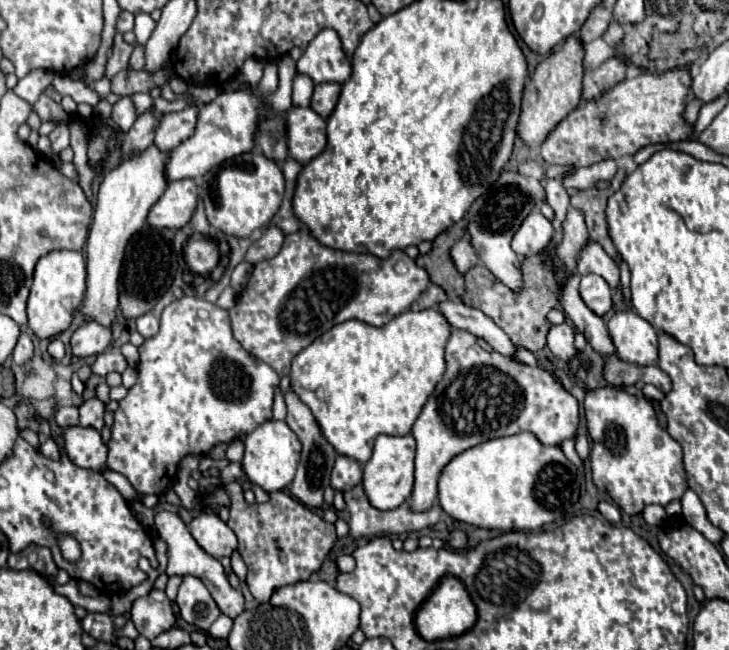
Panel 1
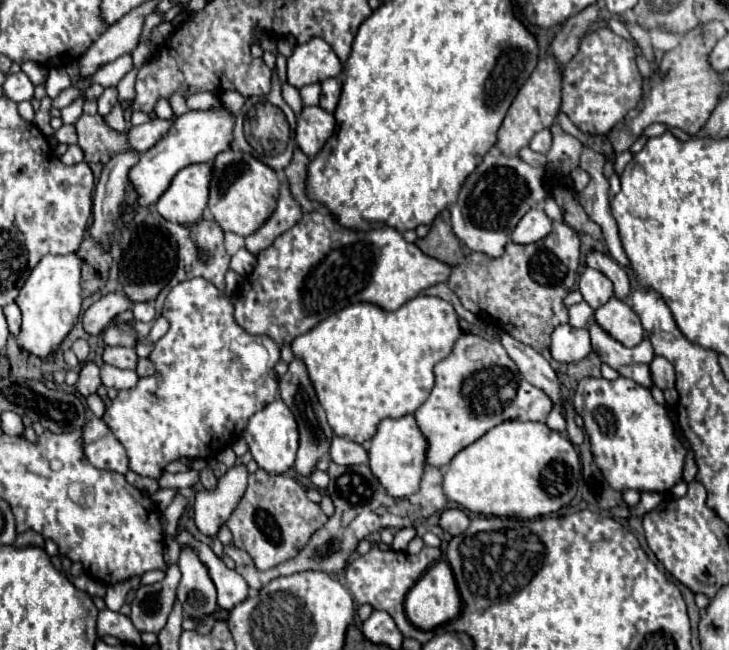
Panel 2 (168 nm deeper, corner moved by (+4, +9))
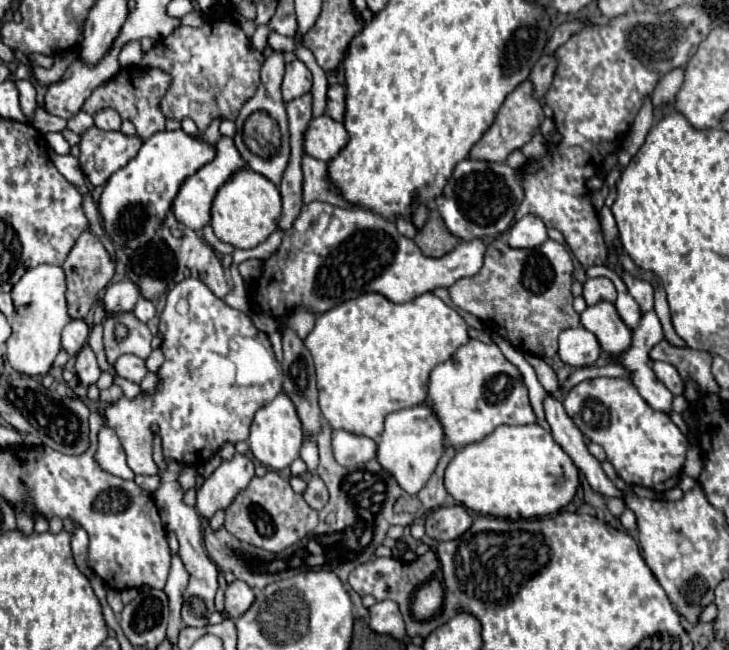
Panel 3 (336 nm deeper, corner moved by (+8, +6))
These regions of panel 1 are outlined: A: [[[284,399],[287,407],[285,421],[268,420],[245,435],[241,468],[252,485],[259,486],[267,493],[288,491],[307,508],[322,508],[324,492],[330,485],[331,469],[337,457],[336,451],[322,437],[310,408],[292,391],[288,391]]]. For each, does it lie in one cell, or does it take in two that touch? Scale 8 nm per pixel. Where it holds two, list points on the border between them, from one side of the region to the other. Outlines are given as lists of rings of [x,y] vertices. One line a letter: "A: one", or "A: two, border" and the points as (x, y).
A: two, border (285, 420), (285, 423), (296, 436), (300, 445), (299, 462), (287, 487), (288, 490)

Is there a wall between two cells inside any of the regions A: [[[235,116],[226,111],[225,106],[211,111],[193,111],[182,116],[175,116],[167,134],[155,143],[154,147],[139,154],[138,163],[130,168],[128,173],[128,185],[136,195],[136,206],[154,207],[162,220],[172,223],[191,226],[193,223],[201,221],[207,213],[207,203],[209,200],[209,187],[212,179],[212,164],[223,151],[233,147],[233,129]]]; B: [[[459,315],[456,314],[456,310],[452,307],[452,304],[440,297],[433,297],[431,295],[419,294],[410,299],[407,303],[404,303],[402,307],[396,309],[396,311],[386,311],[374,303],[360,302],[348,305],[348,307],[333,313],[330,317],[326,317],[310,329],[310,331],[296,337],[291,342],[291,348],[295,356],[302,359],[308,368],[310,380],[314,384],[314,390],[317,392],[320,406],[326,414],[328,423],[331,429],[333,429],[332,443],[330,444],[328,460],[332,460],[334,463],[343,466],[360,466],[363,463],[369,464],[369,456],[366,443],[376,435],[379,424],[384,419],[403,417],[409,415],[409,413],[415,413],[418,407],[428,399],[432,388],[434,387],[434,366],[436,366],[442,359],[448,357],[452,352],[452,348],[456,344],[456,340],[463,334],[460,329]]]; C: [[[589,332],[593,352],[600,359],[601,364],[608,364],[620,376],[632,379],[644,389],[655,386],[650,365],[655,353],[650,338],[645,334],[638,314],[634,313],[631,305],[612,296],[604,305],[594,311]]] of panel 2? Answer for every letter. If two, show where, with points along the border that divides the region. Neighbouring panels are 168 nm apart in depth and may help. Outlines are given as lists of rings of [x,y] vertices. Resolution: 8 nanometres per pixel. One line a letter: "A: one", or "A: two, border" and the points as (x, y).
A: two, border (210, 163), (197, 162), (184, 166), (171, 179), (169, 185), (159, 196), (154, 206)
B: two, border (334, 435), (345, 435), (365, 444)
C: two, border (592, 321), (625, 346), (634, 346), (645, 334)

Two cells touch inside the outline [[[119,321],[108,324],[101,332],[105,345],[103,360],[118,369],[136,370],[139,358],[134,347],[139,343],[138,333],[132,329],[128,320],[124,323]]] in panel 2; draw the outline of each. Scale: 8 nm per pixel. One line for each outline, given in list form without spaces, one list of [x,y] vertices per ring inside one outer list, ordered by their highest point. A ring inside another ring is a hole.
[[[116,320],[113,324],[108,324],[104,332],[101,332],[104,345],[136,347],[136,344],[139,343],[138,333],[132,329],[128,320],[125,320],[124,323],[118,323],[119,321]]]
[[[105,346],[103,360],[118,369],[136,370],[139,358],[133,347]]]

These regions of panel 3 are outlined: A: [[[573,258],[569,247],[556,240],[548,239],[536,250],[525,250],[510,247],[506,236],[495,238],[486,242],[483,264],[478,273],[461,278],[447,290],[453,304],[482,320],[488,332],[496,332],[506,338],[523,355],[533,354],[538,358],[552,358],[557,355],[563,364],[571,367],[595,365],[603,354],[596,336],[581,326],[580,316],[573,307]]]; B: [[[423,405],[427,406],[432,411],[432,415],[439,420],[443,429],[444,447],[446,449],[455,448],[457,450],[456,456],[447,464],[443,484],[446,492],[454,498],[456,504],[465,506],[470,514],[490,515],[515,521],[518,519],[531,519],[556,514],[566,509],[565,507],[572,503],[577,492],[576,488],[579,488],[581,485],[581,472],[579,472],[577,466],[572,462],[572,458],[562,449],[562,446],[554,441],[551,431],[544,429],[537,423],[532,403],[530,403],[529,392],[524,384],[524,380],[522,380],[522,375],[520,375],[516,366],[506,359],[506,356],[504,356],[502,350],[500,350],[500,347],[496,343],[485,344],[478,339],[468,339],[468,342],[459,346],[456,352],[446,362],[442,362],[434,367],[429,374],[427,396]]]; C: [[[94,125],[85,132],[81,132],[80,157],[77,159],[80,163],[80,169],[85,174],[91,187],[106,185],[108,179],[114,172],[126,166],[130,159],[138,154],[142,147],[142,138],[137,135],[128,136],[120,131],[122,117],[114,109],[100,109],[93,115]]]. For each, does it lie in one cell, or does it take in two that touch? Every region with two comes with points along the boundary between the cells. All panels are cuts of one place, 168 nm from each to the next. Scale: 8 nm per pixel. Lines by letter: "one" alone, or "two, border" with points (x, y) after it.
A: two, border (580, 325), (566, 327), (558, 335), (557, 354)
B: two, border (536, 423), (500, 424), (479, 441), (468, 443), (457, 451)
C: two, border (94, 125), (101, 129), (119, 130)

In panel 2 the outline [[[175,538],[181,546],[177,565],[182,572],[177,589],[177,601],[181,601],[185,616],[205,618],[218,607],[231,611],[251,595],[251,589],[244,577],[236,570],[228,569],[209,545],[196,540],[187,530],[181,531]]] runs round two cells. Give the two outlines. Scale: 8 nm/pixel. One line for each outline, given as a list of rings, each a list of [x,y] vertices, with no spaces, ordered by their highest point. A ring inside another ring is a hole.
[[[187,530],[181,531],[175,538],[180,546],[188,545],[195,549],[201,561],[208,567],[210,577],[217,590],[217,606],[219,608],[231,611],[251,595],[251,589],[244,577],[240,576],[236,570],[228,569],[224,561],[215,555],[209,545],[196,540]]]
[[[188,545],[181,546],[178,563],[182,572],[177,589],[177,601],[181,601],[185,616],[205,618],[214,613],[217,606],[217,590],[206,564],[198,552]]]

